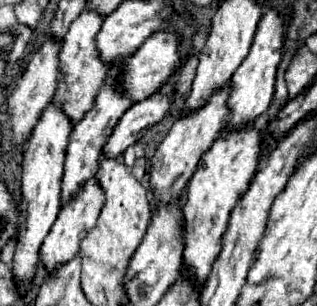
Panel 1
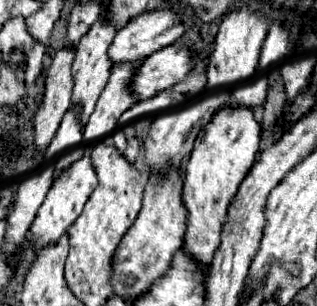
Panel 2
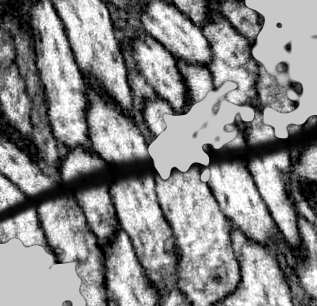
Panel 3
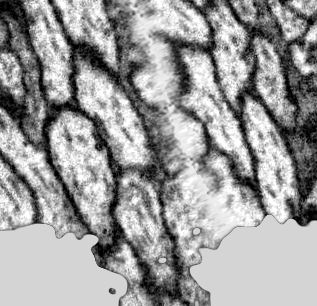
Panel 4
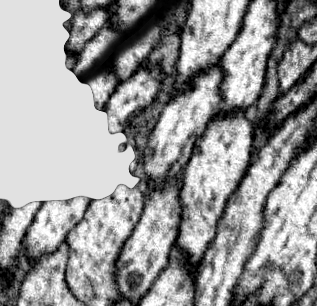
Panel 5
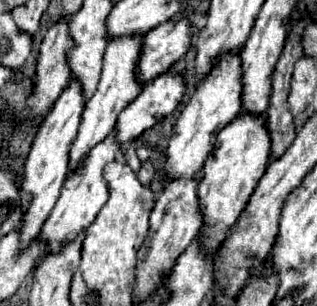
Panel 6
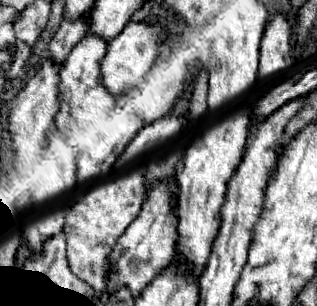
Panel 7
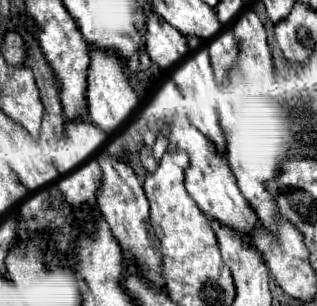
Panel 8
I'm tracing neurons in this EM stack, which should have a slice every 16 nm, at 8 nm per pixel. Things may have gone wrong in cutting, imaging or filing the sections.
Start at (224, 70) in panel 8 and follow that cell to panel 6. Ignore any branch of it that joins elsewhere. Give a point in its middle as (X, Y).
(89, 29)

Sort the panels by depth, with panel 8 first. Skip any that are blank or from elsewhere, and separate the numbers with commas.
8, 6, 4, 3, 2, 5, 1, 7

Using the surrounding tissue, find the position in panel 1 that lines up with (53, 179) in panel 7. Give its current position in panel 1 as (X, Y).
(40, 166)

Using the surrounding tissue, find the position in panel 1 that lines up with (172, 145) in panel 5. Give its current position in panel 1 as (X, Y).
(179, 158)

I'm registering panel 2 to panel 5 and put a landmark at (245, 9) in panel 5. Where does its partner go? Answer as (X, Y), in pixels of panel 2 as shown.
(261, 46)

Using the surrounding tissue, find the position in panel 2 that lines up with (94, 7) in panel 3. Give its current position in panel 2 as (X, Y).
(232, 24)

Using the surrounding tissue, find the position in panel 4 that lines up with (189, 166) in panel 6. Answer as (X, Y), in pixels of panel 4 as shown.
(123, 154)

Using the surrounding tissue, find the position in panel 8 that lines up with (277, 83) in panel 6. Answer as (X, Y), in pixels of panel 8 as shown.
(52, 92)

